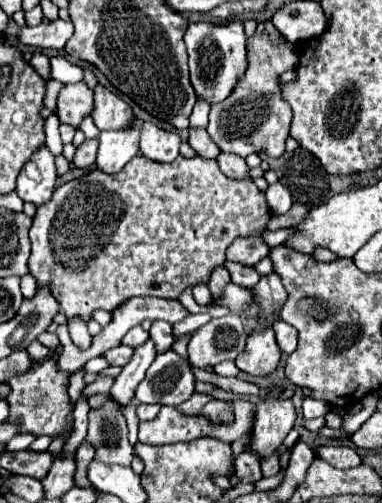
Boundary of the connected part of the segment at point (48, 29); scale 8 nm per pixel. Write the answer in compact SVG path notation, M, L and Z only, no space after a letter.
M56 19L56 21L46 21L40 23L38 27L22 27L16 35L16 39L24 45L30 47L40 47L40 49L64 49L66 41L72 37L72 23Z

